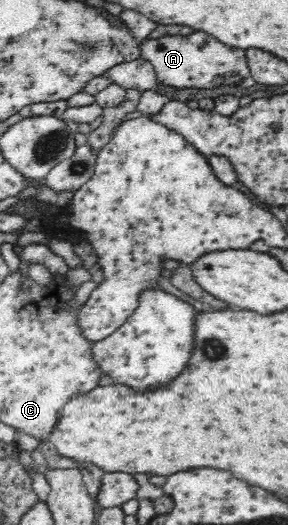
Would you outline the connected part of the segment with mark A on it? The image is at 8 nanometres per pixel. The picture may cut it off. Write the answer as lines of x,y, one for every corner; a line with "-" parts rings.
196,30
187,35
166,35
139,41
140,57
151,64
155,80
176,89
214,89
224,84
241,84
251,76
246,51
220,42
215,36

